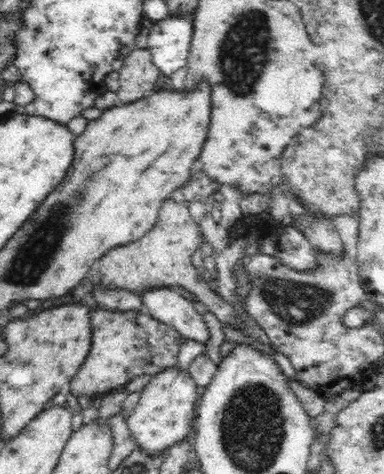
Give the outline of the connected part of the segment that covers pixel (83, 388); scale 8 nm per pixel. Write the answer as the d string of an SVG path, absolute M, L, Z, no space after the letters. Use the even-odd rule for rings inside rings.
M99 307L99 311L91 315L90 323L93 330L91 348L70 382L70 393L76 397L103 397L117 387L126 386L137 375L154 375L177 363L181 347L178 332L149 313L143 315Z

